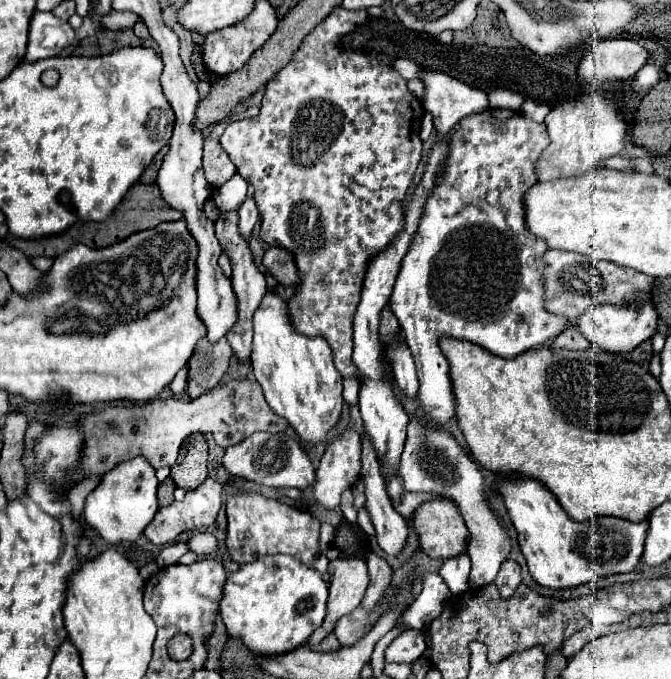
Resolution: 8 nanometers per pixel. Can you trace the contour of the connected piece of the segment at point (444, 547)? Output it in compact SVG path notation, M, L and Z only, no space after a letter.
M432 499L414 513L414 529L422 551L432 559L450 559L466 553L470 533L460 509L448 499Z

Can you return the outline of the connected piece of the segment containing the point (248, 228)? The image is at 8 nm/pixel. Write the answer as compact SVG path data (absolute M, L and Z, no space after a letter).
M246 197L246 201L240 205L240 233L248 239L256 221L258 221L258 207L256 207L256 201L252 197Z

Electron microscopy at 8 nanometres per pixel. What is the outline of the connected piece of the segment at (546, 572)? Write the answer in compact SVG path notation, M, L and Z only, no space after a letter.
M502 475L496 481L512 525L518 533L518 545L526 557L530 575L536 583L552 589L576 587L612 573L632 571L638 563L648 521L630 523L616 517L596 517L592 521L572 521L558 499L532 477Z

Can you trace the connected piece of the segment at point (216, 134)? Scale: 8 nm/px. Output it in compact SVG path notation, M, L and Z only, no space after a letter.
M240 113L236 117L228 117L228 119L216 123L212 133L204 139L204 173L206 173L206 181L212 187L224 185L236 173L234 163L230 161L230 157L220 147L220 135L228 127L228 123L232 123L236 119L240 119Z

